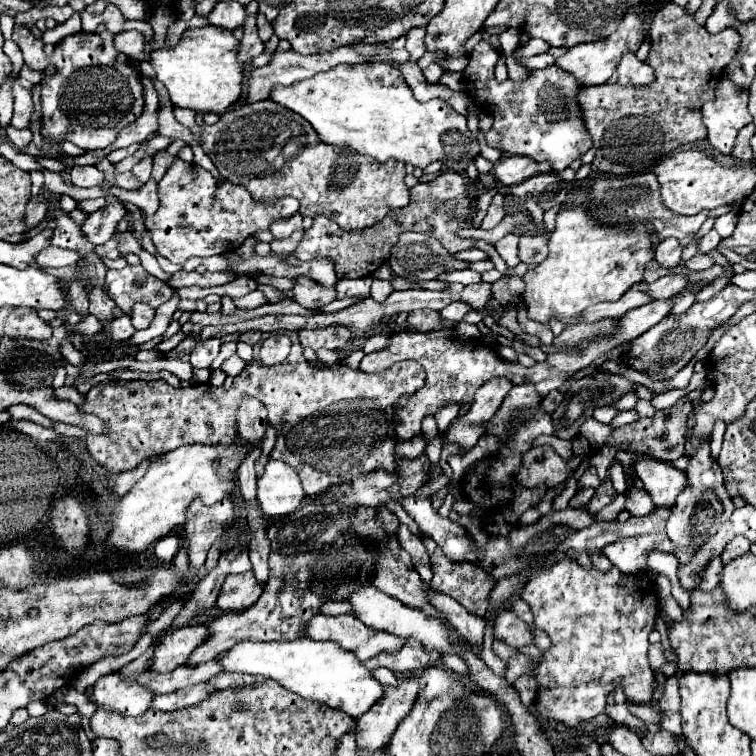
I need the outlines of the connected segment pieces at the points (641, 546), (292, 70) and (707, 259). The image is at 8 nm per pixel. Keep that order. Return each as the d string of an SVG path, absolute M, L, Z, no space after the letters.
M665 533L659 535L641 535L641 537L629 537L619 539L607 547L603 547L603 553L609 557L609 561L625 575L637 575L641 573L641 561L647 561L651 551L673 551L673 543Z
M339 47L339 49L335 49L333 53L325 53L325 55L323 55L323 53L321 53L321 55L297 55L295 51L277 53L269 65L265 65L265 67L261 67L261 69L253 69L253 71L249 73L249 79L247 79L247 81L249 81L249 95L247 95L245 99L241 99L239 105L251 105L251 103L255 103L255 101L267 99L267 97L269 97L269 91L271 91L271 87L273 87L275 83L291 85L291 83L301 81L301 79L307 79L307 77L311 77L311 75L315 75L315 73L319 73L319 71L329 71L331 67L335 67L335 65L339 65L339 63L349 63L349 65L353 65L353 63L365 63L365 61L367 61L365 57L357 55L357 53L355 53L353 49L349 49L349 47Z
M697 253L693 259L689 259L685 263L687 263L687 267L691 271L705 271L705 269L709 269L709 267L715 265L715 261L713 261L711 255L701 255L701 253Z

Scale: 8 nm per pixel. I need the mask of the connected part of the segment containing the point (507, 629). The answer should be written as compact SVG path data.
M511 609L501 611L499 617L495 619L495 637L503 639L505 643L517 649L525 645L533 645L535 641L531 627L527 627L527 623L519 619Z

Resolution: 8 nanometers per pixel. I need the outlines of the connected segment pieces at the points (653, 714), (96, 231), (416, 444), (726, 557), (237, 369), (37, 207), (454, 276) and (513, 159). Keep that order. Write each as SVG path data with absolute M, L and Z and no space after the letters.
M629 701L625 705L643 723L659 723L663 719L663 713L657 707L651 707L651 705L635 705L635 703L629 703Z
M107 197L107 205L95 213L91 213L87 217L87 221L83 223L81 231L85 233L85 237L93 243L93 245L103 245L107 243L113 233L117 223L127 215L125 207L115 199L115 197Z
M419 435L417 439L413 441L407 441L407 443L397 443L397 455L403 457L403 459L417 459L425 453L425 439L423 435Z
M739 535L739 537L735 537L727 547L725 547L725 551L721 553L721 559L723 559L723 563L727 563L727 561L731 561L731 559L735 559L735 557L741 557L741 555L745 555L747 551L749 551L749 539L745 539L743 535Z
M229 357L229 359L221 365L221 369L223 369L227 375L231 375L231 377L237 377L237 375L243 371L243 367L245 367L245 361L243 361L241 357Z
M37 195L37 197L33 197L29 203L27 203L27 207L25 207L25 215L23 215L23 223L25 223L25 227L37 227L43 219L45 219L45 215L47 215L47 201L45 201L45 197L43 195Z
M463 269L463 271L451 271L451 273L447 273L447 275L441 275L441 277L439 277L439 281L469 285L469 283L477 283L477 281L481 281L481 275L479 275L477 271Z
M507 155L507 157L501 157L495 165L493 165L493 177L507 185L507 187L513 187L513 185L519 185L523 183L525 179L537 175L537 173L549 173L551 167L549 163L535 163L533 159L529 157L521 157L521 155Z

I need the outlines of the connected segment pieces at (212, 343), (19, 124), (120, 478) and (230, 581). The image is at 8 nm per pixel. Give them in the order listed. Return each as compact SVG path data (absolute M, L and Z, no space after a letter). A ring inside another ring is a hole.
M207 339L207 341L199 343L199 345L193 349L189 363L191 363L193 367L197 367L197 369L209 367L211 361L217 357L219 347L221 347L221 341L219 341L219 339Z
M15 85L13 99L15 99L15 129L29 129L31 115L33 115L31 93L27 89L23 89L21 85Z
M147 459L143 465L139 465L139 469L117 475L115 493L117 493L117 495L125 495L125 491L129 491L129 487L133 487L133 485L137 483L137 479L141 479L141 475L145 475L145 471L147 471L147 467L149 467L149 463L151 463L151 461L153 461L153 459Z
M253 571L241 575L229 575L219 591L217 605L223 611L243 611L251 607L263 591L263 583L257 583Z

